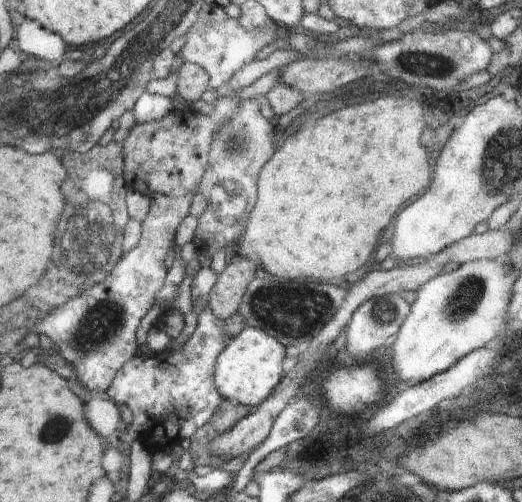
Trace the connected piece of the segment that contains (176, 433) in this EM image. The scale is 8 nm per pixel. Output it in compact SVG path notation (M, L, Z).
M206 307L197 318L197 325L189 338L178 351L156 353L151 359L144 359L136 354L135 358L125 362L118 370L107 393L118 406L125 404L132 411L133 426L137 438L145 445L150 446L153 452L163 452L166 448L173 448L182 439L188 438L203 427L215 413L220 401L224 398L214 384L214 367L217 356L228 346L231 336L225 330L225 321L214 315Z

